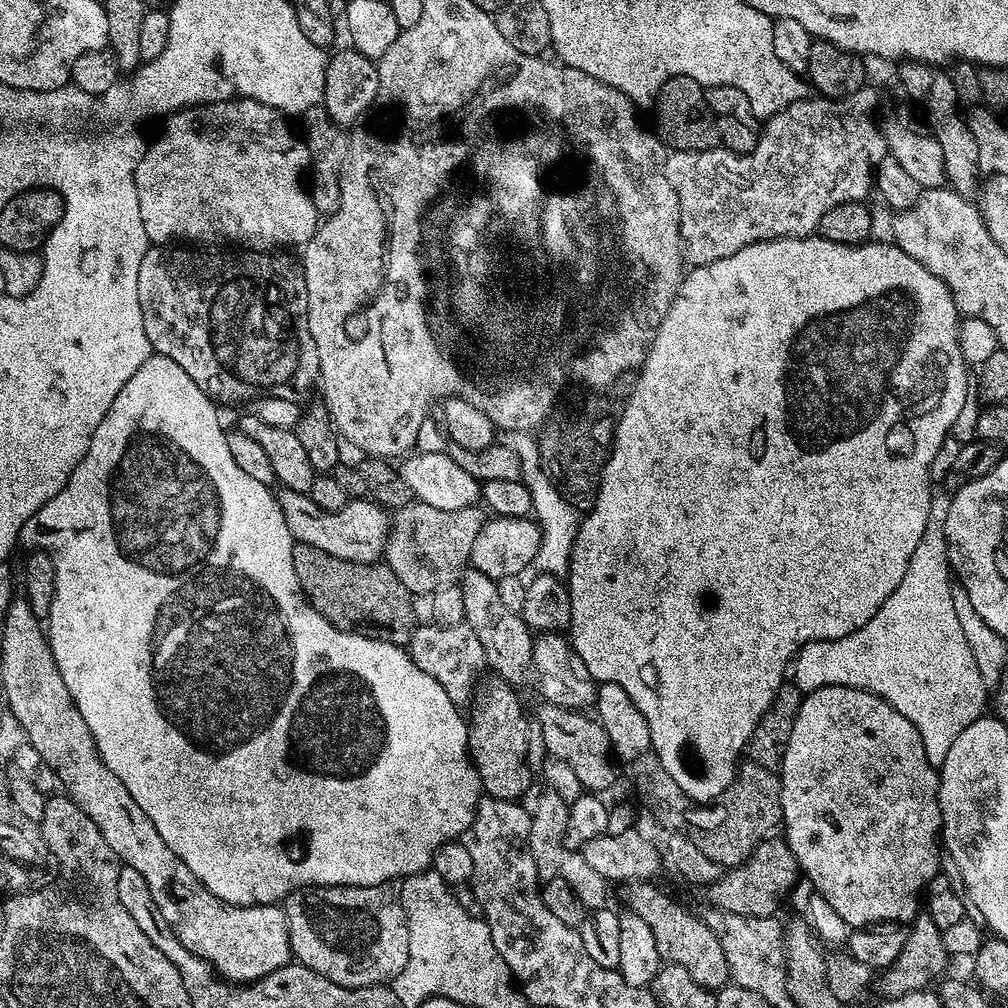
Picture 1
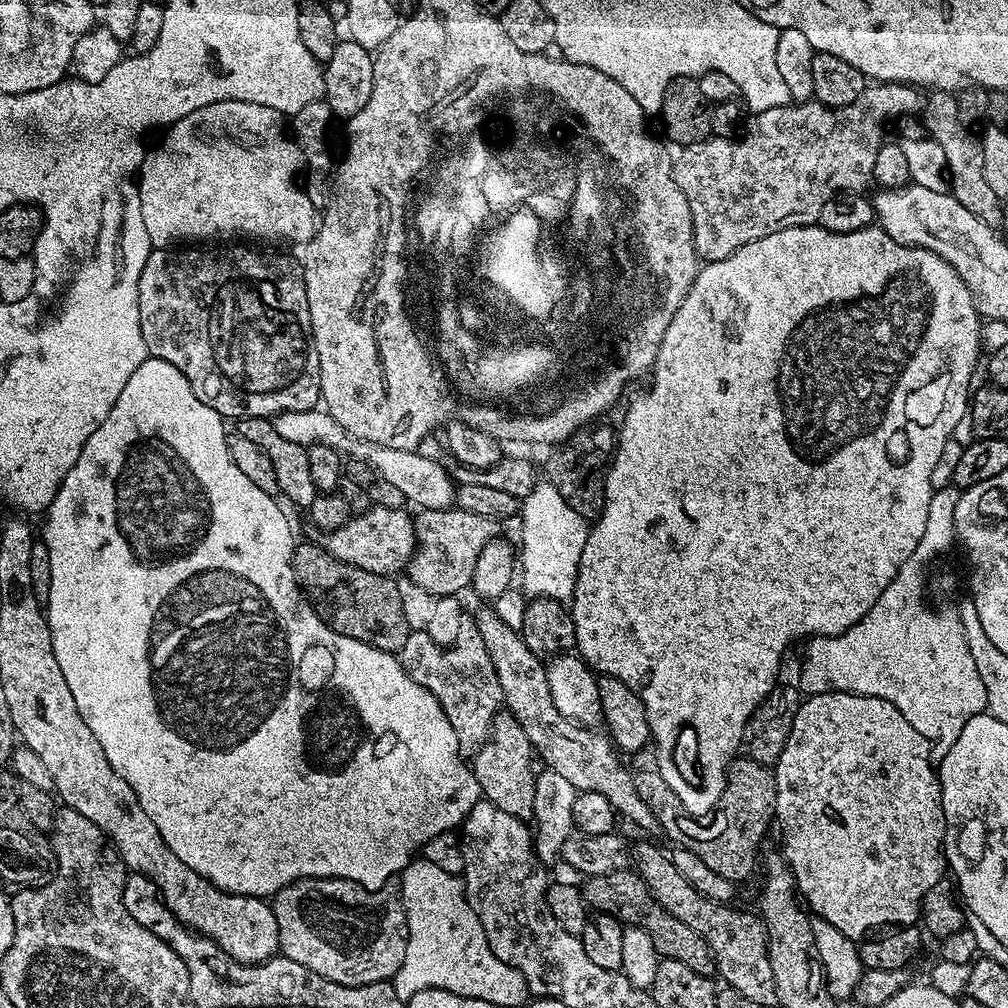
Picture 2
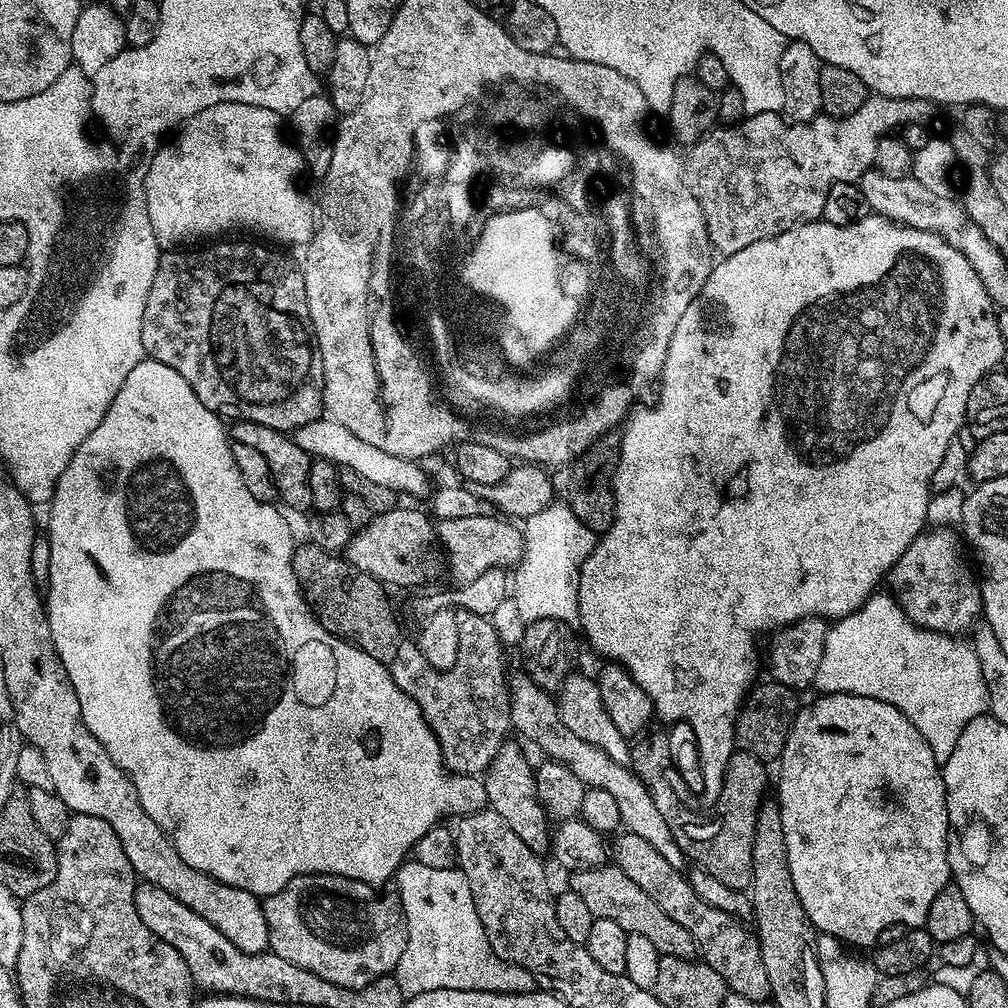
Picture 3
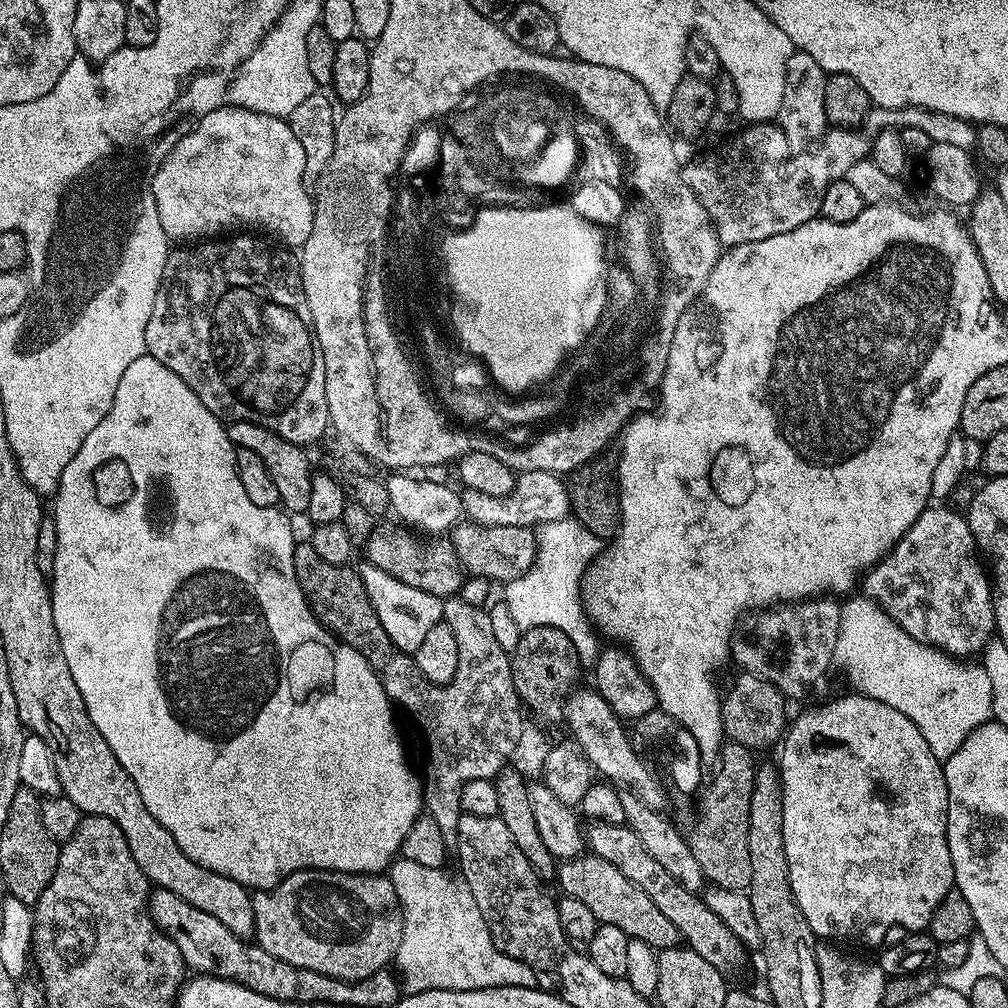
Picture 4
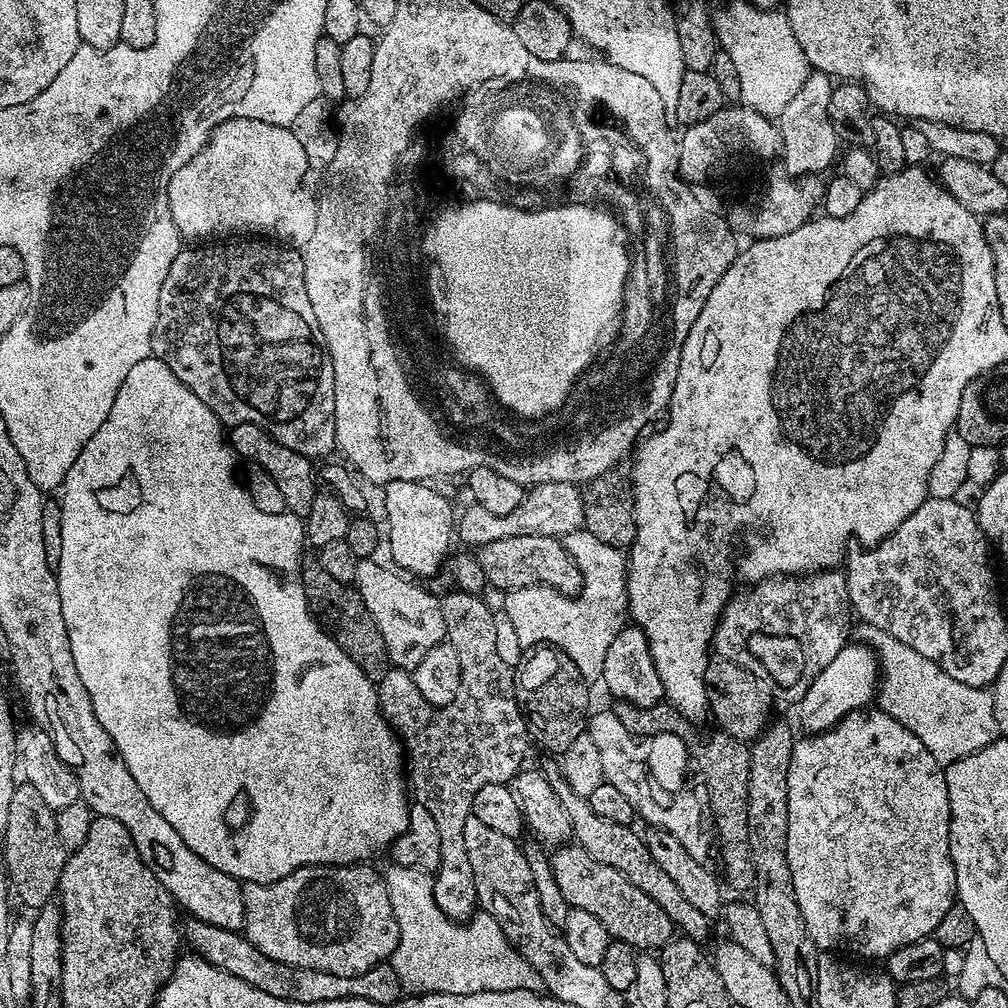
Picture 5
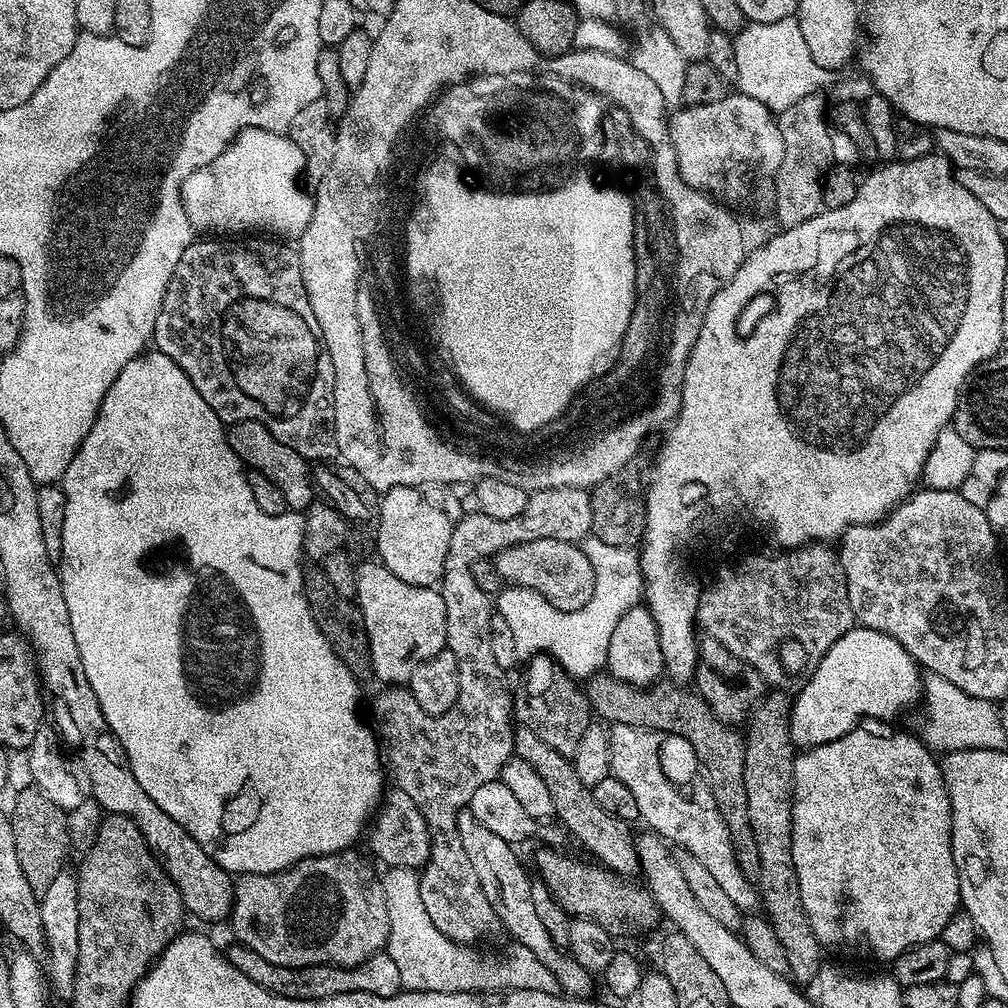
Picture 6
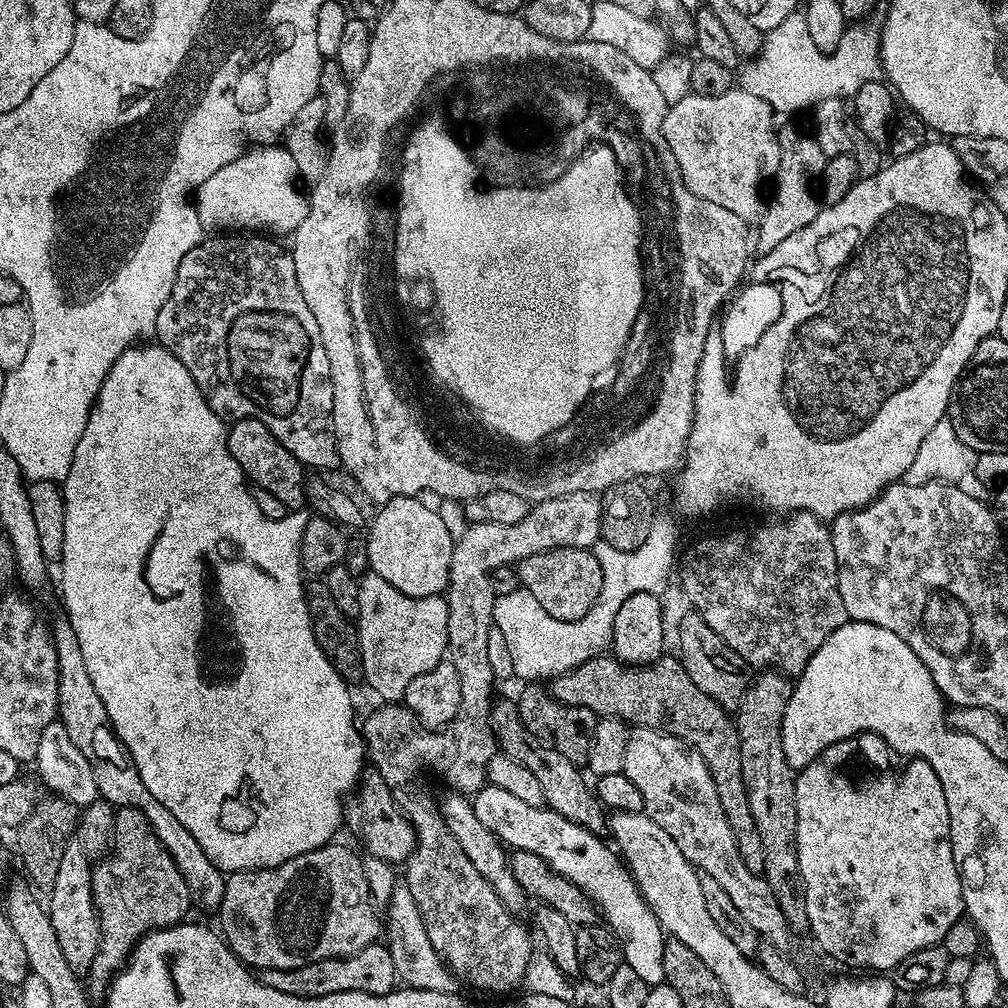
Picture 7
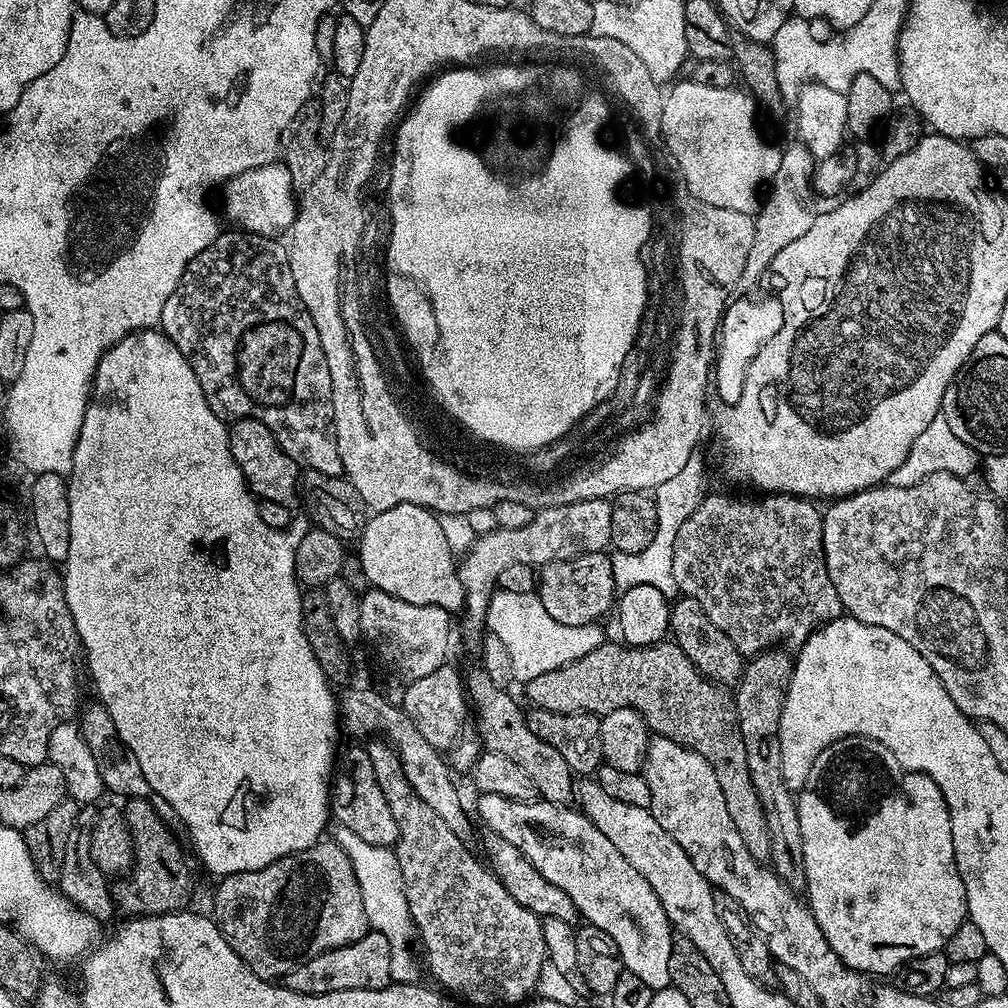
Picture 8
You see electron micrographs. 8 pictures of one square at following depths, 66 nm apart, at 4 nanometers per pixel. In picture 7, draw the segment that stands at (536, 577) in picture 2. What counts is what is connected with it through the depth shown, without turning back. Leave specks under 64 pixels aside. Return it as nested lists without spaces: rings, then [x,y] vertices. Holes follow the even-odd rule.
[[[658,514],[651,523],[646,542],[638,546],[638,550],[614,550],[614,546],[600,542],[595,545],[594,551],[598,558],[598,566],[602,566],[602,590],[594,602],[594,606],[581,620],[559,620],[546,610],[534,598],[534,594],[523,590],[505,591],[504,595],[497,596],[492,601],[492,623],[495,628],[502,630],[506,638],[506,646],[510,650],[510,658],[514,661],[514,677],[519,680],[544,680],[561,676],[564,672],[572,672],[582,662],[601,655],[612,643],[612,627],[614,626],[614,614],[622,607],[622,602],[630,598],[630,594],[649,592],[655,596],[663,597],[668,588],[668,575],[673,575],[672,551],[676,548],[676,528],[673,522],[664,514]]]

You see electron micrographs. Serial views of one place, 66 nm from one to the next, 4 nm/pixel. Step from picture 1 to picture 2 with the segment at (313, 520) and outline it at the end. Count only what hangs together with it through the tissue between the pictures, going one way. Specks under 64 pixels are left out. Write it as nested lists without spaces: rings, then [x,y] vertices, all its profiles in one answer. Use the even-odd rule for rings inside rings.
[[[371,505],[367,511],[355,513],[342,526],[323,533],[322,547],[334,558],[358,569],[383,576],[396,576],[407,567],[416,548],[416,529],[413,517],[401,508]]]

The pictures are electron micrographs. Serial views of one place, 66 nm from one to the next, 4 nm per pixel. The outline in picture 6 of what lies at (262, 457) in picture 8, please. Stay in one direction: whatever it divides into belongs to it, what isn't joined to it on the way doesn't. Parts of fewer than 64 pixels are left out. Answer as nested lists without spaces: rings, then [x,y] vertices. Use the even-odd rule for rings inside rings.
[[[253,420],[234,422],[227,425],[226,431],[230,446],[234,450],[234,454],[238,454],[241,464],[253,472],[270,478],[270,482],[274,482],[274,486],[278,486],[282,498],[286,498],[286,506],[289,510],[301,514],[308,511],[314,502],[312,468],[309,461],[305,460],[302,454],[298,454],[298,450],[290,450],[290,446],[286,446],[286,442],[278,442],[278,438],[274,438],[274,434],[270,434],[270,430],[266,430],[266,426],[262,426],[262,422]]]

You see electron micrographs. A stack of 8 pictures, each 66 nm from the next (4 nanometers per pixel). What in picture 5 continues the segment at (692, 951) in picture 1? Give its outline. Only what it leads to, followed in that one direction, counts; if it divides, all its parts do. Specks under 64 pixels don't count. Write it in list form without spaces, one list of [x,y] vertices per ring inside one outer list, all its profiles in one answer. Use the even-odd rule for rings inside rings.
[[[560,846],[551,853],[554,879],[558,882],[566,902],[573,908],[590,910],[602,926],[606,926],[609,937],[626,942],[634,950],[659,950],[673,939],[672,919],[650,898],[642,894],[630,878],[626,878],[614,866],[601,860],[590,858],[586,850],[579,846]],[[653,948],[653,949],[652,949]]]

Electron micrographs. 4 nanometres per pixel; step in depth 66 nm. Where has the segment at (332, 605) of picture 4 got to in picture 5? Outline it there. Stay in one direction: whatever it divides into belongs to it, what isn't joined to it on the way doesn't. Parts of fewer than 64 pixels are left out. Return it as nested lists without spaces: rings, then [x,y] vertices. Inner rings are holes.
[[[316,558],[305,559],[301,563],[300,577],[308,609],[319,620],[320,627],[332,637],[335,644],[342,646],[342,650],[346,650],[346,654],[350,654],[354,658],[354,662],[358,662],[360,669],[372,681],[378,681],[390,667],[386,642],[383,641],[374,618],[370,616],[370,612],[353,585],[338,582],[338,578],[326,574],[326,570],[322,570],[319,559]]]

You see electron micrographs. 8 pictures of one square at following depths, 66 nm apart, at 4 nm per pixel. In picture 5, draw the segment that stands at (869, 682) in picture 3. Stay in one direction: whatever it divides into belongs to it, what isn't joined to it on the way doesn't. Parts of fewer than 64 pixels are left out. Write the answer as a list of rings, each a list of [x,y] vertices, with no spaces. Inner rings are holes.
[[[871,626],[864,628],[863,639],[867,641],[878,661],[878,707],[881,712],[890,714],[902,726],[913,732],[934,754],[934,758],[942,766],[947,766],[990,746],[1000,736],[998,720],[995,717],[995,698],[988,688],[979,688],[978,686],[968,686],[966,682],[958,682],[958,678],[952,678],[930,660],[918,654],[906,642],[900,642],[888,632],[883,632],[881,628]]]

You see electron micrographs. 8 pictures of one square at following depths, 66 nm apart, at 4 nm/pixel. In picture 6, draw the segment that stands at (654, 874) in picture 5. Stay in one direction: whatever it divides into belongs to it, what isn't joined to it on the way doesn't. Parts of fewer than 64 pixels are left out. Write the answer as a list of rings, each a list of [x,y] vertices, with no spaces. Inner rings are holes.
[[[517,727],[515,734],[515,755],[530,762],[530,766],[538,770],[542,782],[546,782],[546,790],[550,790],[550,802],[554,802],[555,819],[560,819],[565,830],[608,871],[625,878],[637,875],[640,872],[640,859],[634,843],[634,832],[628,829],[631,828],[629,821],[614,818],[614,814],[606,814],[606,810],[602,810],[602,806],[594,802],[591,788],[585,786],[578,778],[569,757],[558,754],[558,750],[546,746],[546,742],[542,742],[542,738],[538,738],[538,734],[534,734],[529,728]]]

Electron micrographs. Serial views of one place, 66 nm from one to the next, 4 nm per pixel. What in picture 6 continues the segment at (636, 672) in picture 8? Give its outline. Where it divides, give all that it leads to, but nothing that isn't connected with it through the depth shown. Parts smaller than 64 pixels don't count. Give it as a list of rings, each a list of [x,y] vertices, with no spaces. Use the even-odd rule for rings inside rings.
[[[597,674],[586,684],[588,701],[597,717],[613,716],[611,719],[615,723],[649,732],[673,732],[694,746],[694,754],[700,759],[703,775],[714,794],[714,802],[728,823],[728,829],[732,831],[736,860],[745,876],[759,877],[758,846],[754,846],[754,834],[750,830],[750,818],[746,810],[744,737],[733,725],[722,723],[712,707],[695,691],[688,690],[672,682],[657,682],[646,689],[635,688],[607,674]]]

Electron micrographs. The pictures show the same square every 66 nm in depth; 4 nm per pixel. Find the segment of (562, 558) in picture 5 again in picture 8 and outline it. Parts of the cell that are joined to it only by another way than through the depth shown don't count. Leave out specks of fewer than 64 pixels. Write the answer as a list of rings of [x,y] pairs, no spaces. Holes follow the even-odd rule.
[[[591,552],[585,556],[576,556],[573,560],[559,560],[553,564],[545,564],[538,572],[538,595],[546,614],[554,618],[554,622],[562,622],[564,628],[577,628],[603,621],[608,611],[613,611],[618,589],[614,582],[612,561],[604,552]]]

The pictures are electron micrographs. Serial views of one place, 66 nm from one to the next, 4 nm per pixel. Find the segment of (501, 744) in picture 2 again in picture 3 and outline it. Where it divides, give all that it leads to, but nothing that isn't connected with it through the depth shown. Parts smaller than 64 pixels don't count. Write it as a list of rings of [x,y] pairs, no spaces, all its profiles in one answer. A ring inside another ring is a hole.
[[[505,742],[498,754],[490,762],[490,766],[484,773],[484,789],[488,798],[487,807],[497,812],[509,824],[510,830],[530,846],[535,856],[547,857],[550,852],[550,817],[538,798],[538,786],[536,785],[536,773],[533,765],[528,765],[526,757],[520,753],[520,748],[513,742]]]

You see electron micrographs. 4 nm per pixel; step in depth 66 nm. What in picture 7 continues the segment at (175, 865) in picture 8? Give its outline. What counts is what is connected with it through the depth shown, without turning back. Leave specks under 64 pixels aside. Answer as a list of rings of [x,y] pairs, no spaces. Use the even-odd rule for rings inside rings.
[[[137,808],[115,809],[110,851],[93,867],[92,893],[102,939],[94,954],[90,977],[93,986],[100,989],[128,963],[132,949],[142,937],[157,928],[181,923],[194,908],[186,878],[174,866],[166,846],[158,842],[158,834],[154,834],[146,814]]]

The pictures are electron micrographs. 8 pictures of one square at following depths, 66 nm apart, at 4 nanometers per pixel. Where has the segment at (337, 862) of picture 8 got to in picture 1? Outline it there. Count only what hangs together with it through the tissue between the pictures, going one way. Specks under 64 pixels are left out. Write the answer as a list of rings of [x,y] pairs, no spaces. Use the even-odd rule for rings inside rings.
[[[391,883],[353,888],[317,886],[303,895],[299,891],[290,893],[282,907],[293,957],[330,982],[361,988],[388,984],[402,974],[410,954],[408,912]]]

